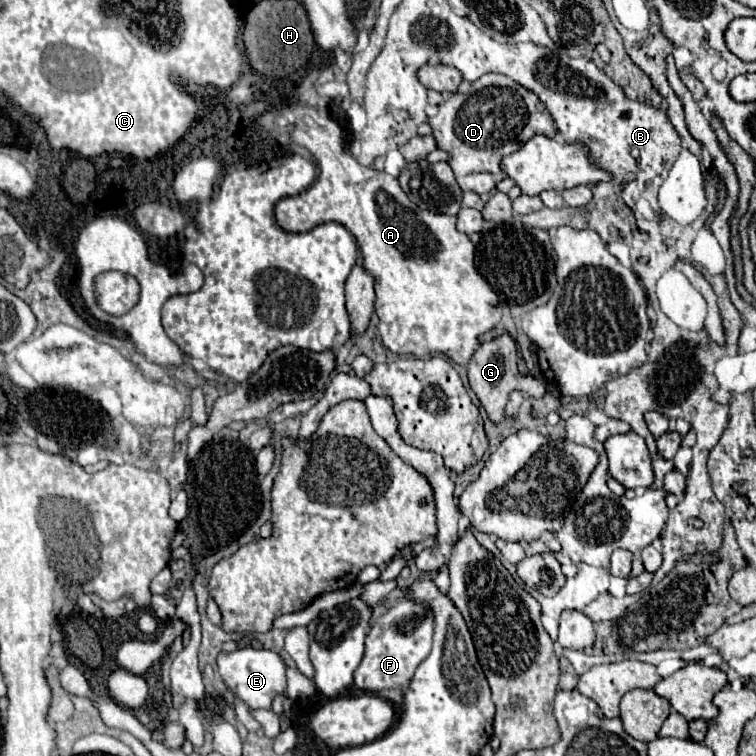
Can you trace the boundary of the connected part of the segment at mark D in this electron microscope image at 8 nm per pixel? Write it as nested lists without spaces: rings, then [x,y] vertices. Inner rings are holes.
[[[494,72],[472,82],[466,94],[452,94],[428,122],[438,140],[438,148],[450,152],[448,164],[454,168],[460,188],[478,194],[490,194],[496,184],[506,178],[506,172],[500,166],[502,158],[522,148],[530,136],[556,136],[554,120],[542,100],[512,78]]]

